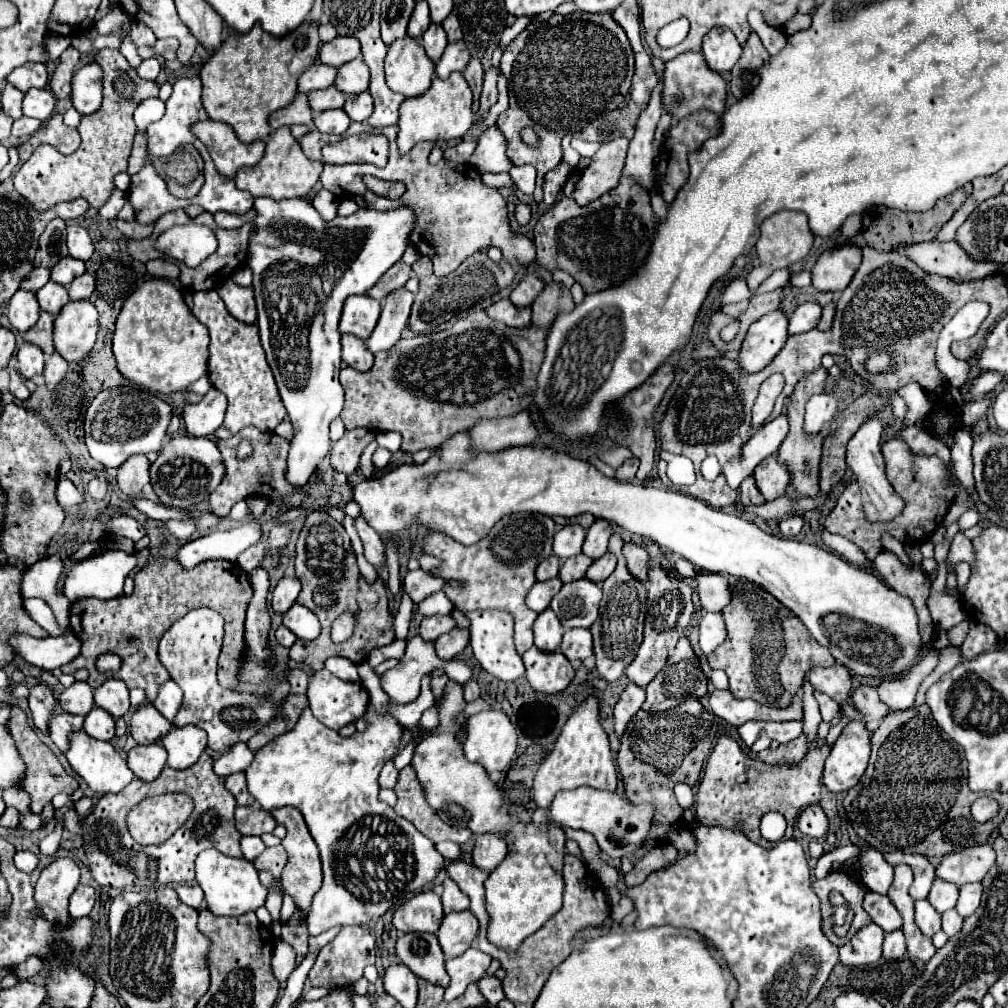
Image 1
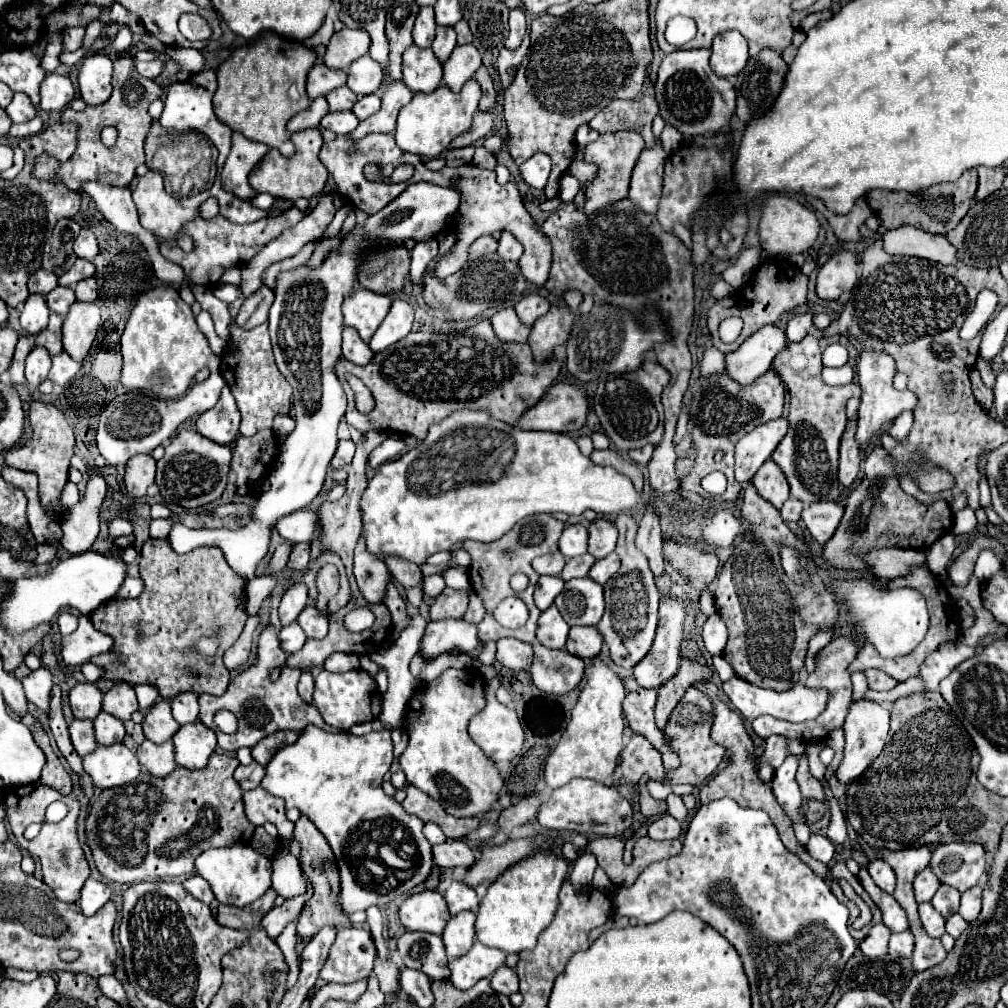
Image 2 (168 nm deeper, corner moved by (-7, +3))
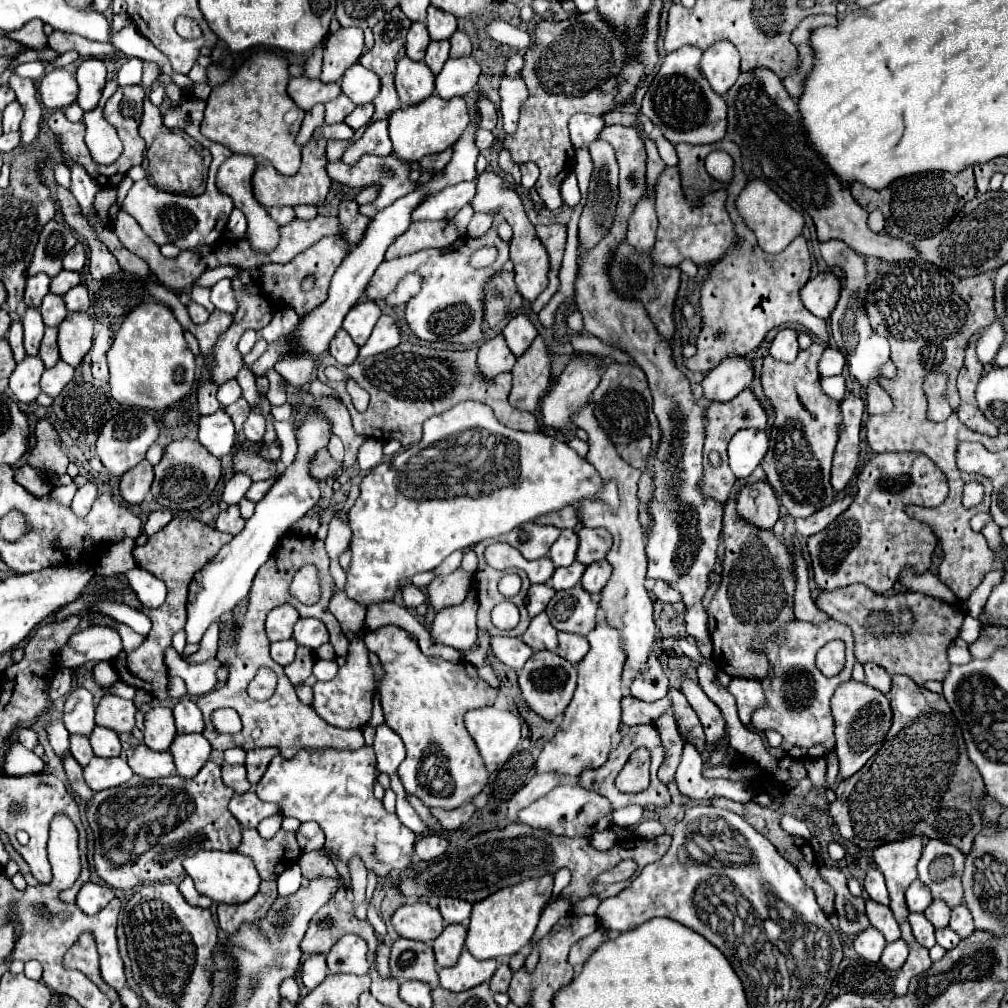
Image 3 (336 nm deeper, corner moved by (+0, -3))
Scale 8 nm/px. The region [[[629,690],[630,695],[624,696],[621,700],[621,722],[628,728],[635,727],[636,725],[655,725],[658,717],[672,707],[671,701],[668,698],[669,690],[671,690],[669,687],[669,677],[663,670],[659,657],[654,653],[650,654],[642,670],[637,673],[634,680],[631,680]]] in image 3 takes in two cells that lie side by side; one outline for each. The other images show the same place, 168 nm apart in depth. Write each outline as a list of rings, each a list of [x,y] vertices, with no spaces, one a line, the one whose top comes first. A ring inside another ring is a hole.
[[[654,653],[650,654],[643,665],[642,670],[637,673],[629,685],[630,696],[641,699],[641,701],[653,702],[667,698],[669,694],[669,677],[663,670],[662,662]]]
[[[630,695],[623,697],[621,706],[621,722],[628,728],[636,725],[655,725],[658,717],[672,707],[668,697],[647,702]]]

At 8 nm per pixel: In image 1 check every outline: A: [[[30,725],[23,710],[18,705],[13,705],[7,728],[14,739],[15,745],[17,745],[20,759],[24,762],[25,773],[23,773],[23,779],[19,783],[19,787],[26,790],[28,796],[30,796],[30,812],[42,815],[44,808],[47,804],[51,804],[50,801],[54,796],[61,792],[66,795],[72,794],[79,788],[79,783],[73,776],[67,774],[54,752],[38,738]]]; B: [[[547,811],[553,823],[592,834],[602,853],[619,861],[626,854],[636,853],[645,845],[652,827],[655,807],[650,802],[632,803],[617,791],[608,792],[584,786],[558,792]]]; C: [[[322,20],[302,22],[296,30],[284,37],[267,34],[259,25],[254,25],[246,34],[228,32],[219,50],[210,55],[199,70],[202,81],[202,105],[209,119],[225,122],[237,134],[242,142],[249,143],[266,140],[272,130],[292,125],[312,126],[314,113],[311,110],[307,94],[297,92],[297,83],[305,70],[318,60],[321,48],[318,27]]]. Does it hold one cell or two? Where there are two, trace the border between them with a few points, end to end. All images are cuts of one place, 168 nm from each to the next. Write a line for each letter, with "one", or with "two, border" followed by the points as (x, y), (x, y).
A: one
B: one
C: two, border (297, 92), (288, 105), (276, 109), (268, 117), (268, 126), (272, 129)

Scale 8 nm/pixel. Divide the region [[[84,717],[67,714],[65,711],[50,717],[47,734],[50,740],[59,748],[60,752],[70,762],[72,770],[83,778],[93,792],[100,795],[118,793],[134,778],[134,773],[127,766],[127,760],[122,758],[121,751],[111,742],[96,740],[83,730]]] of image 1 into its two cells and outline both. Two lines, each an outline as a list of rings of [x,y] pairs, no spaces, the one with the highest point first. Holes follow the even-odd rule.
[[[65,711],[59,714],[53,712],[53,717],[50,717],[49,726],[47,726],[47,734],[60,752],[65,753],[68,750],[70,733],[82,730],[83,722],[83,716],[70,715]]]
[[[83,729],[77,733],[70,733],[68,750],[64,756],[70,762],[72,770],[83,778],[93,792],[100,795],[118,793],[134,778],[134,773],[128,768],[127,760],[122,758],[120,750],[111,742],[90,737]]]

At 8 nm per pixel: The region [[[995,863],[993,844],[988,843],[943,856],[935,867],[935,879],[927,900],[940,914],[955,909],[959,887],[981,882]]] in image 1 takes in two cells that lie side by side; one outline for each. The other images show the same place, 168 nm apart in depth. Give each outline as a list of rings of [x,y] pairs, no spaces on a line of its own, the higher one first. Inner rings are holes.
[[[993,844],[966,847],[965,850],[943,856],[935,867],[935,877],[961,887],[981,882],[995,863]]]
[[[935,877],[927,900],[938,913],[942,914],[948,910],[955,909],[958,897],[958,886],[955,886],[953,882],[942,881],[941,878]]]

